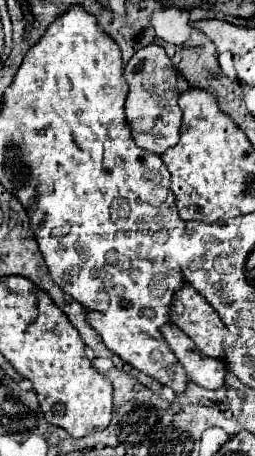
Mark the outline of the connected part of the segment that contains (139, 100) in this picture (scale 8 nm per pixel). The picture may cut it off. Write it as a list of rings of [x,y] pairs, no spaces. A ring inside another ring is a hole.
[[[150,44],[144,50],[138,50],[136,56],[126,64],[124,78],[130,84],[126,98],[126,118],[132,128],[132,136],[138,146],[162,154],[180,140],[180,122],[182,112],[178,108],[178,72],[174,70],[168,54],[162,46]]]

